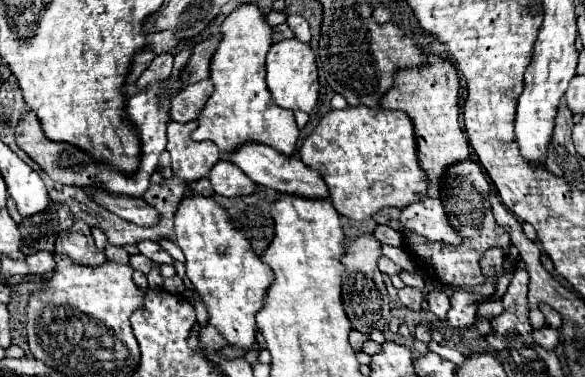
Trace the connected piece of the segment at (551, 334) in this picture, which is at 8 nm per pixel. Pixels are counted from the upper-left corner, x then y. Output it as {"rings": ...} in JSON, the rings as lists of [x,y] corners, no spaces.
{"rings":[[[544,326],[544,328],[540,328],[540,330],[534,330],[534,340],[536,340],[542,348],[546,348],[546,350],[554,350],[554,348],[558,346],[558,330],[548,328],[548,326]]]}

